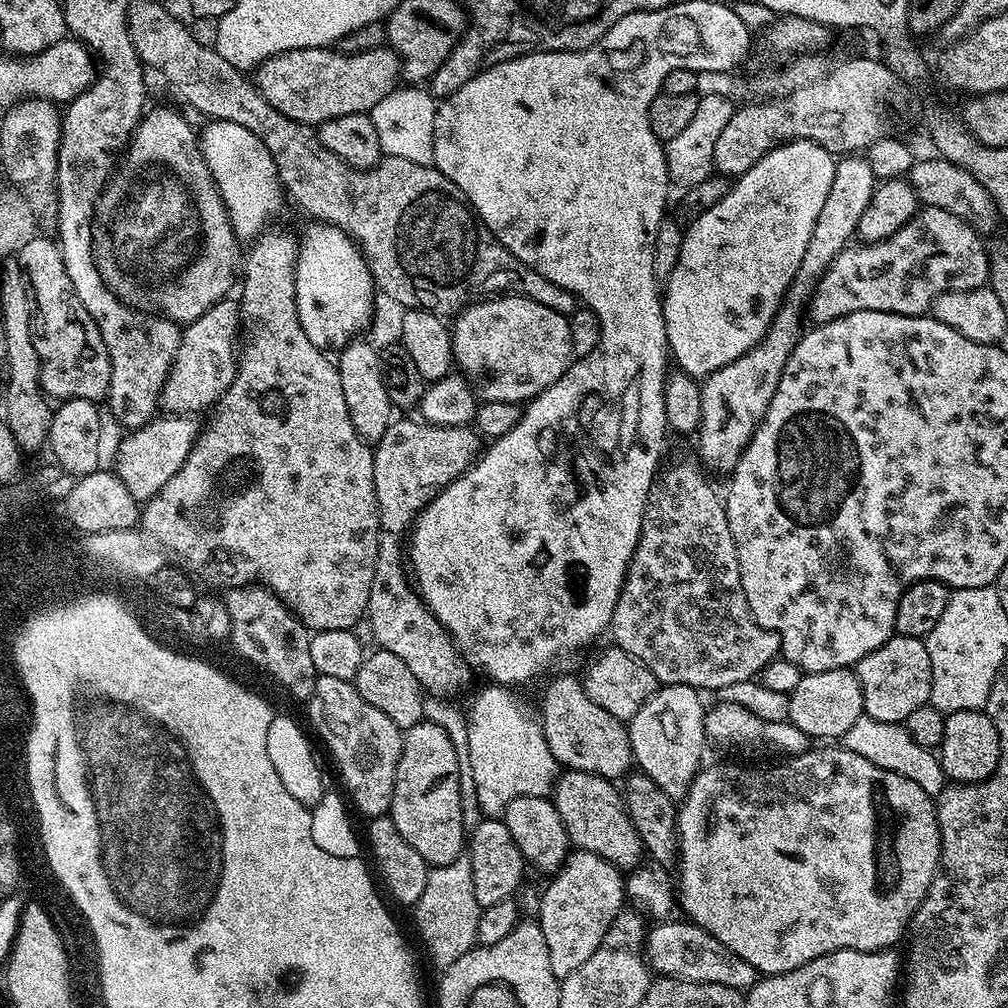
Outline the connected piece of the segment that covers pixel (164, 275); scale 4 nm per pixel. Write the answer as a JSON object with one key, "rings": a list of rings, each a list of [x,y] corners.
{"rings":[[[156,108],[145,111],[140,117],[140,125],[132,133],[128,147],[119,161],[111,180],[104,186],[103,192],[96,199],[95,227],[92,229],[92,243],[96,250],[96,265],[98,266],[106,286],[115,296],[120,297],[123,304],[130,308],[141,310],[151,310],[153,313],[166,317],[168,320],[175,320],[177,324],[183,326],[202,318],[212,306],[229,295],[232,283],[237,283],[238,269],[242,264],[241,241],[232,228],[232,220],[228,216],[228,207],[224,204],[222,194],[210,174],[204,155],[200,153],[200,142],[197,129],[192,129],[192,124],[184,116],[179,116],[172,108]]]}

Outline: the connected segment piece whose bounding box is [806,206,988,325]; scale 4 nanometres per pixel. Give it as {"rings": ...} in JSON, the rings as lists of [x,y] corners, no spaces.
{"rings":[[[924,206],[890,238],[843,248],[816,283],[806,305],[807,319],[813,325],[825,324],[858,310],[923,316],[943,292],[985,287],[988,250],[975,230],[965,217]]]}

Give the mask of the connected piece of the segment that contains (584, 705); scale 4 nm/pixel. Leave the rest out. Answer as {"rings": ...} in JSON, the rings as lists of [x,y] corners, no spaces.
{"rings":[[[560,676],[549,684],[538,719],[557,765],[574,772],[593,772],[613,782],[629,775],[634,761],[625,721],[590,702],[590,694],[577,677]]]}

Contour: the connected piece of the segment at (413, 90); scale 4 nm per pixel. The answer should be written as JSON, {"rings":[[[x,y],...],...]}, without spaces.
{"rings":[[[400,86],[371,110],[374,130],[378,130],[380,151],[384,156],[410,158],[410,162],[432,164],[434,161],[434,118],[437,97],[424,86]]]}

